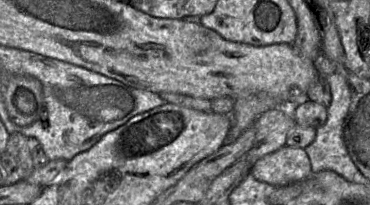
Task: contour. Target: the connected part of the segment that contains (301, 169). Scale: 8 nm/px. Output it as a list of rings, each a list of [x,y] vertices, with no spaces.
[[[283,146],[254,163],[249,171],[257,180],[283,186],[311,176],[311,164],[304,148]]]

